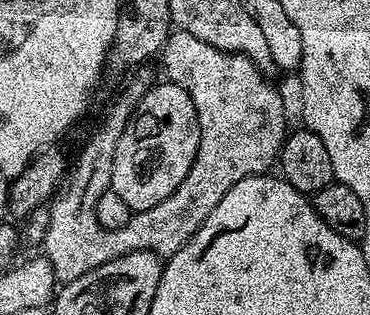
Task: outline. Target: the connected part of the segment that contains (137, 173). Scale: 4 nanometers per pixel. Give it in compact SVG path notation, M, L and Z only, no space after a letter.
M163 83L147 87L124 134L118 136L116 154L109 161L109 187L128 202L134 214L161 209L164 198L184 182L200 146L200 126L192 98L180 85Z

